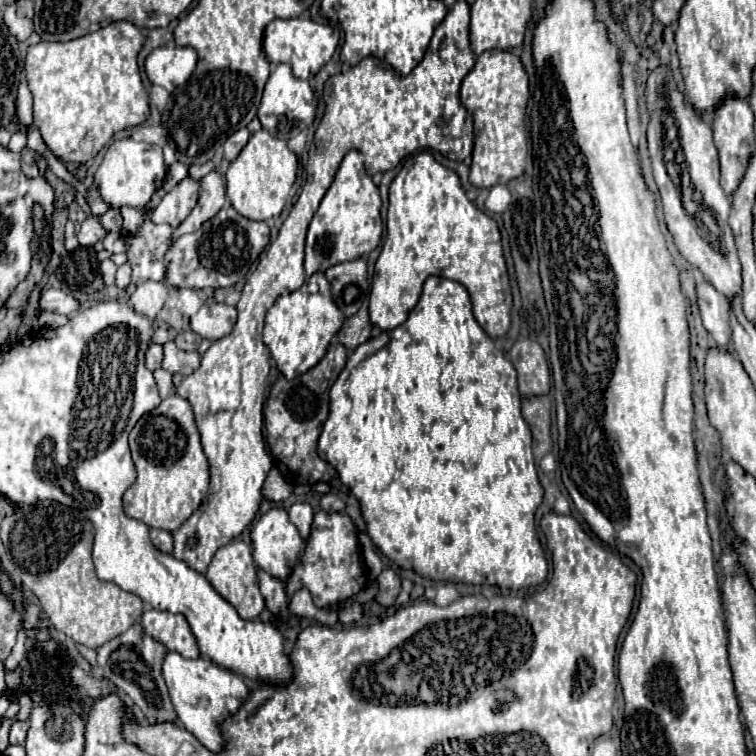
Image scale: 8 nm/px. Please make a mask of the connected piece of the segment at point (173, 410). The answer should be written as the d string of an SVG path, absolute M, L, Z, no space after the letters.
M170 393L134 425L130 431L130 451L138 477L122 497L124 513L148 527L164 531L178 529L206 497L210 479L190 403L176 393Z

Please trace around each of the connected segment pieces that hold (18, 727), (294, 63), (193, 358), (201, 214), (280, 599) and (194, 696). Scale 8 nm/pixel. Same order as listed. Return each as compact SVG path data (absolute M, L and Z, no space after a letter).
M14 721L12 729L10 729L10 743L12 745L24 745L26 731L28 731L28 721Z
M274 19L264 33L262 49L270 63L286 63L292 67L294 77L308 79L310 75L316 75L334 55L340 41L340 31L332 25L314 23L312 19Z
M170 335L170 341L164 343L164 359L162 359L162 369L170 371L170 373L182 373L182 375L190 375L192 371L198 369L200 365L200 353L186 353L182 349L178 349L172 341L174 337Z
M210 171L208 175L204 175L200 179L200 197L198 197L196 207L192 209L190 217L180 227L174 229L170 243L176 241L184 233L192 233L196 229L200 229L204 221L208 221L210 217L214 217L222 209L224 201L226 201L224 179L218 171Z
M256 569L256 575L258 575L258 581L260 581L260 591L264 595L266 607L272 613L284 613L286 611L286 605L288 605L288 597L286 597L286 591L284 591L284 583L278 581L276 577L270 577L262 569Z
M168 651L162 663L162 675L170 691L170 699L174 705L174 711L180 719L180 723L190 729L198 737L202 745L206 745L210 751L222 751L224 737L220 733L220 723L248 697L246 683L234 675L232 671L218 667L214 661L198 657L198 659L184 659L180 653Z

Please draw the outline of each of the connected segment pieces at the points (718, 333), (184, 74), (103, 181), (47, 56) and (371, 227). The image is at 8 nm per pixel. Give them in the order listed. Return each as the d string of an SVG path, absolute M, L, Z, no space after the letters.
M706 279L696 285L698 309L704 321L706 331L714 337L720 349L730 349L730 325L728 325L728 307L730 301L718 293Z
M164 45L154 49L144 63L146 75L154 85L162 85L168 91L174 91L178 85L186 83L190 73L196 67L196 53L190 47Z
M130 137L126 139L118 139L114 141L96 175L94 175L94 185L100 191L102 201L110 207L120 211L122 207L134 207L134 209L144 209L146 203L150 201L150 197L154 195L154 191L158 187L162 187L166 175L166 165L164 165L164 157L162 157L162 147L160 145L150 145L150 143L138 143L132 141Z
M112 21L68 43L40 41L28 47L24 73L34 97L34 125L52 155L64 163L86 163L114 133L148 119L148 93L136 63L142 45L144 35L136 25Z
M356 149L348 151L308 227L306 259L304 259L306 275L310 277L318 271L326 271L338 263L354 261L374 251L382 237L380 207L382 207L380 193L364 169L362 153Z

